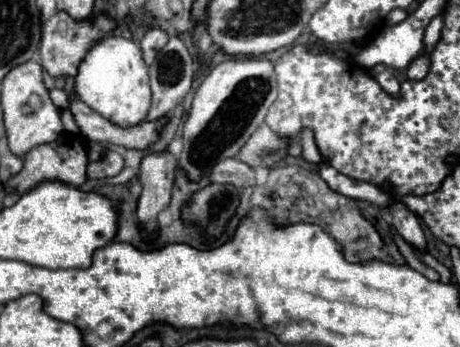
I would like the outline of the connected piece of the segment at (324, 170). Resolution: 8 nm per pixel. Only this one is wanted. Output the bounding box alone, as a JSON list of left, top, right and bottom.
[318,163,392,207]

